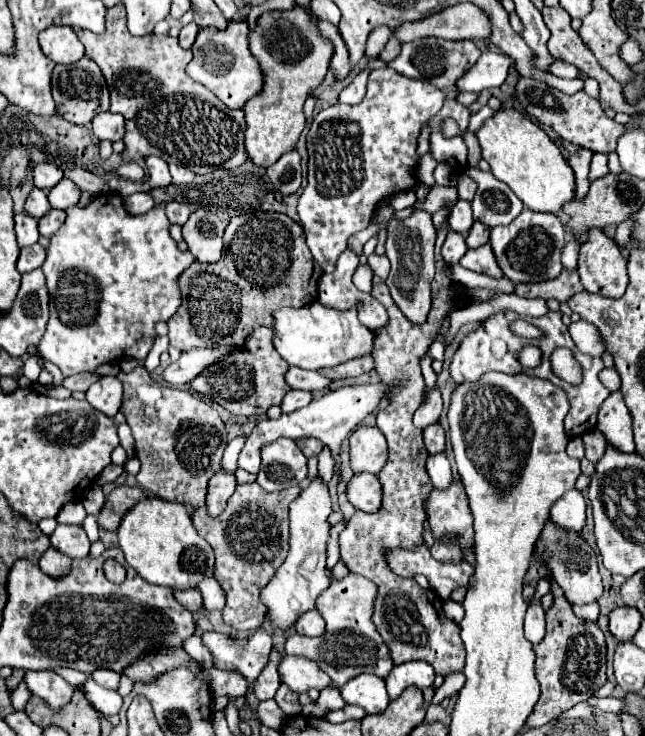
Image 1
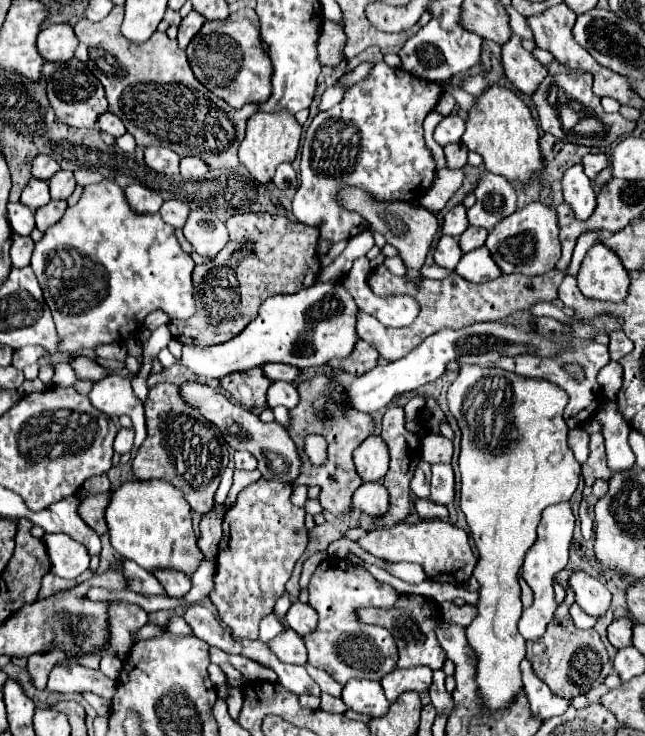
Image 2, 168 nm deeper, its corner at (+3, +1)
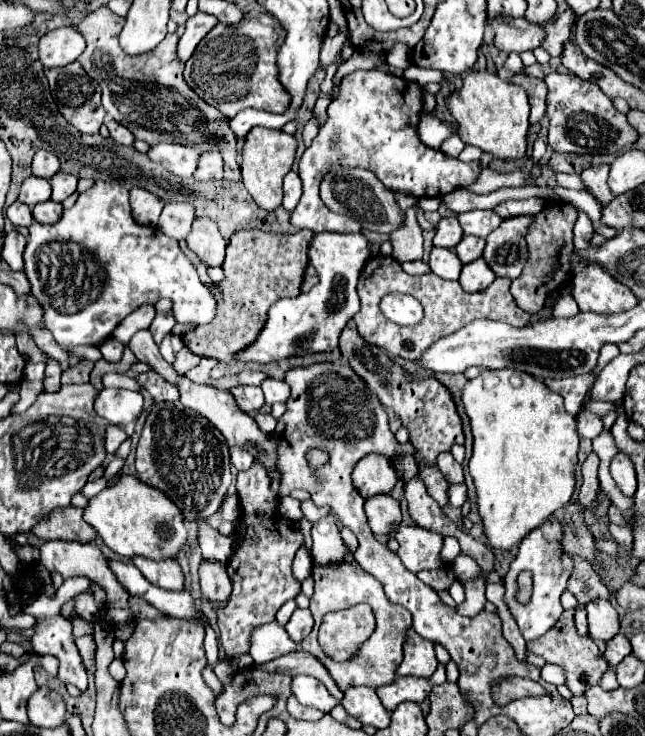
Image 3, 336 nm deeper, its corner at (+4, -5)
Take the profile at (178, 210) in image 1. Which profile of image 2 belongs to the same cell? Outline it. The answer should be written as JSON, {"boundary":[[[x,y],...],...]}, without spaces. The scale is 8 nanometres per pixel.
{"boundary":[[[178,199],[164,201],[164,205],[162,205],[162,209],[160,209],[160,215],[162,215],[162,219],[164,219],[168,225],[176,227],[176,229],[178,229],[178,227],[184,227],[188,213],[190,213],[190,207],[188,207],[188,203],[184,203],[184,201],[178,201]]]}

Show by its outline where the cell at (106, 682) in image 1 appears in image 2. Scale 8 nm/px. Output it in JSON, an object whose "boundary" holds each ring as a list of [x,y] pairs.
{"boundary":[[[104,655],[102,661],[100,661],[100,671],[110,677],[110,679],[116,679],[120,675],[120,669],[122,669],[122,661],[116,657],[116,655]]]}

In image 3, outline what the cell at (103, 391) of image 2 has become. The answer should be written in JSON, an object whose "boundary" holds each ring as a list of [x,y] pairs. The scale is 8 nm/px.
{"boundary":[[[101,389],[95,397],[95,413],[111,425],[137,421],[143,411],[143,395],[129,389]]]}

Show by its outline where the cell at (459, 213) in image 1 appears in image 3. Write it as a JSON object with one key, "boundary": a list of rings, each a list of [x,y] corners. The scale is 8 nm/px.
{"boundary":[[[447,217],[447,219],[441,219],[437,225],[433,245],[453,249],[461,239],[463,239],[463,229],[461,229],[457,217]]]}

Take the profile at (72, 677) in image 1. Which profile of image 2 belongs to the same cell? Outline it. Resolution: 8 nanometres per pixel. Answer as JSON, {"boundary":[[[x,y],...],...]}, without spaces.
{"boundary":[[[52,649],[50,653],[36,653],[34,657],[28,657],[28,671],[32,675],[36,689],[44,689],[52,667],[64,661],[66,661],[66,655],[62,653],[62,649]]]}

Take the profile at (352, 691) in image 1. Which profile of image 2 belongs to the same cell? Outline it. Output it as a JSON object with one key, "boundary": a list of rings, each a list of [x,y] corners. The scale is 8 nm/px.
{"boundary":[[[368,679],[348,681],[348,685],[342,689],[342,701],[348,709],[368,717],[382,717],[390,709],[390,701],[384,697],[382,685]]]}

